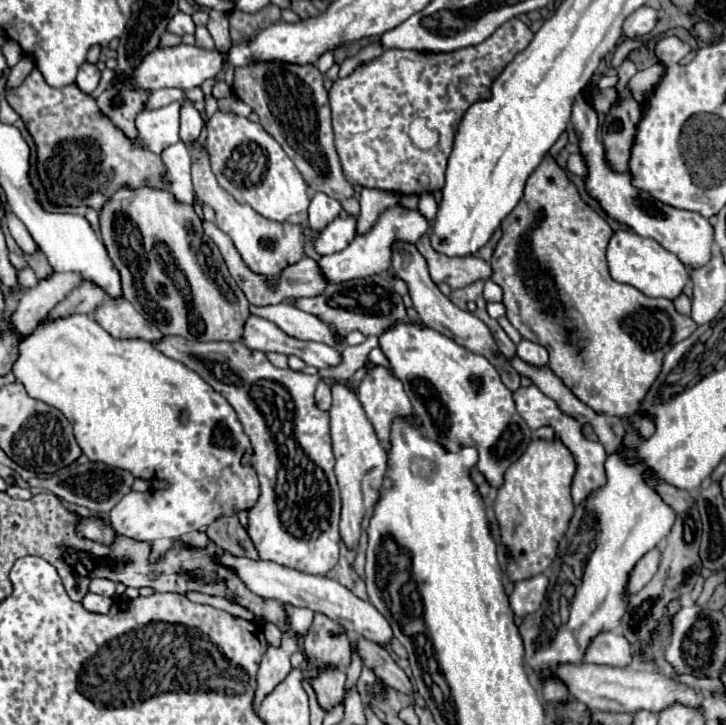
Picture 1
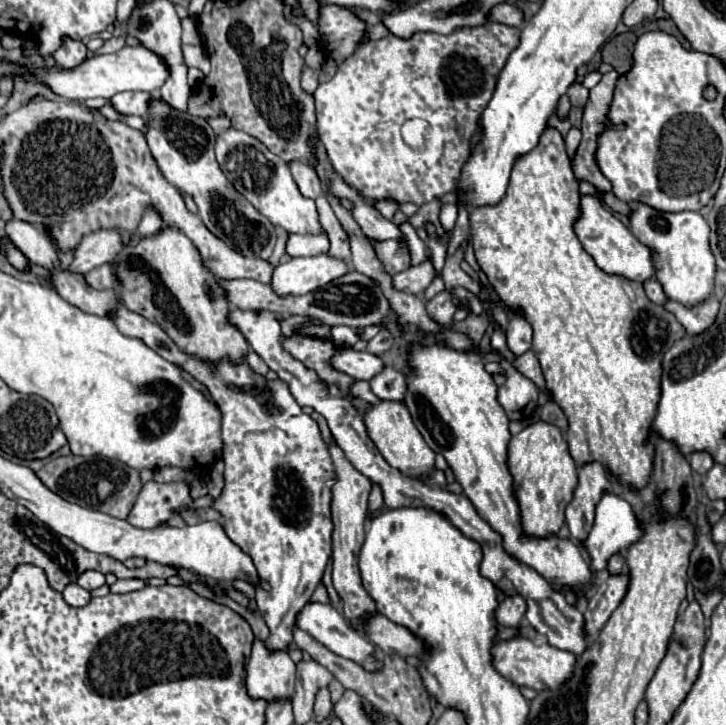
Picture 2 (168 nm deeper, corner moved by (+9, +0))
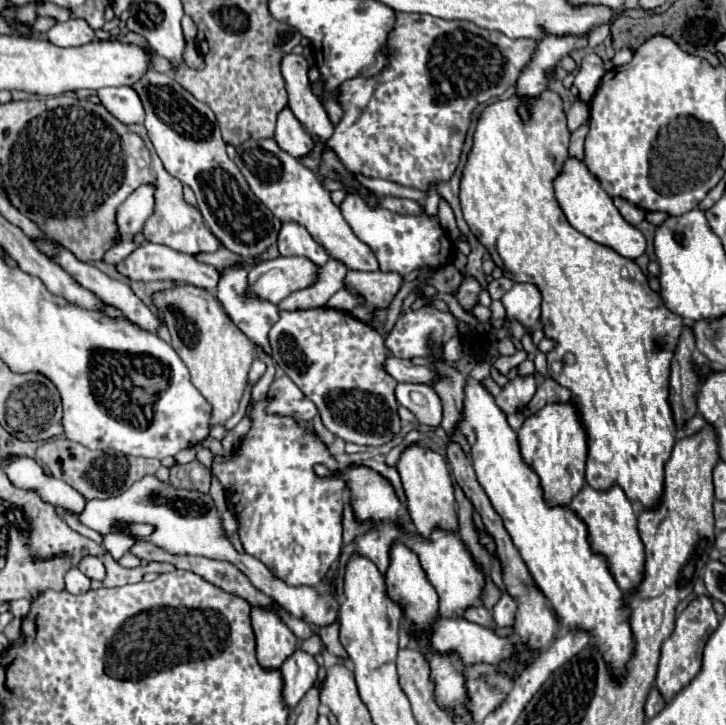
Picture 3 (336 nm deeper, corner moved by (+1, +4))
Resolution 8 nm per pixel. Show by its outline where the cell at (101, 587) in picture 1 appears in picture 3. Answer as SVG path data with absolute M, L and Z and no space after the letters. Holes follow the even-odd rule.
M84 556L78 564L78 568L88 576L88 578L94 578L94 580L104 580L106 576L106 568L102 564L102 560L98 556Z

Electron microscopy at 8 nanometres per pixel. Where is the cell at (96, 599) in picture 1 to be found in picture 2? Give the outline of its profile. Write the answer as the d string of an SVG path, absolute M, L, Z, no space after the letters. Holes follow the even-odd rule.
M68 584L68 588L62 590L62 596L64 600L70 604L70 606L86 606L90 602L90 592L80 588L78 584Z

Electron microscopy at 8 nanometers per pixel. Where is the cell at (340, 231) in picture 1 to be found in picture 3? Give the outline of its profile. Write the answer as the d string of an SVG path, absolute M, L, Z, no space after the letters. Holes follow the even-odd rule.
M284 222L278 234L278 252L280 256L304 256L316 266L322 266L328 262L328 254L312 236L308 230L296 222Z

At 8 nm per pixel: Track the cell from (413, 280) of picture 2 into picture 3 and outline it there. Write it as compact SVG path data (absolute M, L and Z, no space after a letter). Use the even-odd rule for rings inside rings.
M348 270L344 278L344 286L352 288L354 292L362 294L366 298L366 306L360 306L352 310L352 314L368 322L372 308L388 308L392 298L396 296L398 288L402 286L402 276L396 272L354 272Z

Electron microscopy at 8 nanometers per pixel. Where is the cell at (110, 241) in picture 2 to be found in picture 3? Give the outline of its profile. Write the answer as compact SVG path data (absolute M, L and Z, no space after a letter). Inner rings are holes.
M142 184L118 208L116 222L120 228L120 236L126 234L132 236L140 232L152 210L154 210L154 184Z

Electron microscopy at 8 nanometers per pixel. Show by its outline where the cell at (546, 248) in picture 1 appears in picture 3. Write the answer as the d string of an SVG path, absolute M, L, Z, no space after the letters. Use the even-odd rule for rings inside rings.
M546 88L538 98L532 100L530 104L530 118L522 120L520 116L520 98L518 96L510 96L506 100L496 100L492 104L488 104L482 112L480 118L476 122L476 132L474 132L474 144L472 150L466 158L466 164L462 168L462 178L460 178L460 206L464 212L464 220L470 226L472 234L486 246L486 250L492 254L494 258L494 248L504 264L504 272L510 280L514 282L532 282L540 288L542 292L542 328L546 338L552 338L556 342L554 350L548 352L548 364L552 364L554 360L562 360L562 356L566 352L572 352L576 356L576 362L572 366L564 366L564 370L560 374L554 374L552 378L556 382L560 382L562 386L572 390L572 402L576 404L582 422L586 426L588 432L588 462L586 462L586 484L592 486L594 490L608 490L612 486L620 486L628 500L638 500L644 508L656 508L662 492L664 492L664 464L670 458L672 446L676 442L676 424L674 424L674 416L672 416L672 408L668 404L668 388L670 388L670 360L674 356L680 332L684 328L684 320L680 316L676 316L674 312L670 312L664 302L660 300L660 294L654 292L648 286L648 278L642 274L642 270L638 268L638 264L630 258L620 256L618 252L614 252L608 246L602 246L594 240L590 240L588 236L584 236L582 232L578 232L576 228L572 228L564 216L564 212L560 212L560 206L556 202L554 196L554 188L552 188L552 180L554 176L560 172L560 164L566 160L568 156L568 140L570 140L570 130L566 128L566 116L564 116L564 104L562 98Z

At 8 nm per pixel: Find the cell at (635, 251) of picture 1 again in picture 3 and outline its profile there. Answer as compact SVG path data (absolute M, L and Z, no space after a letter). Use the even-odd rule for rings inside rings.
M568 156L558 172L558 176L554 178L554 192L556 192L556 200L562 208L562 212L566 214L568 222L582 234L586 234L588 238L610 246L612 250L616 250L618 254L636 260L638 256L644 254L646 250L646 238L644 234L630 226L618 212L618 208L612 204L612 198L604 192L604 188L598 184L598 180L588 172L586 164L574 156Z

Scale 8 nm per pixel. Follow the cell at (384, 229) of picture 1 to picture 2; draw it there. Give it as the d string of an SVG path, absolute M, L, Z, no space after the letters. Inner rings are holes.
M330 254L292 258L286 264L278 264L272 276L272 290L278 294L308 294L340 276L350 272L346 260L334 258Z

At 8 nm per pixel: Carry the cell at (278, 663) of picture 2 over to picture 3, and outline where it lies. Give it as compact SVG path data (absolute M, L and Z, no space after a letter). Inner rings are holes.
M272 602L268 608L252 606L250 610L250 620L256 634L256 654L264 668L280 668L298 644L298 638L284 624L276 608L278 604Z

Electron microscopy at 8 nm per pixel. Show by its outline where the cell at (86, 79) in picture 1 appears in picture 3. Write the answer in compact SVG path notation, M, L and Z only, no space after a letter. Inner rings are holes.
M70 18L66 22L58 22L46 32L46 38L56 46L84 46L94 40L94 30L82 18Z

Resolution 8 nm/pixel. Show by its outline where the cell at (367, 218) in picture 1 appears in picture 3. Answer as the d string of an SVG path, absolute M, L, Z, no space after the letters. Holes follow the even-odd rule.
M328 260L324 266L320 266L316 270L314 284L292 292L286 300L282 300L278 304L278 308L280 310L296 310L296 308L326 306L328 298L344 286L342 280L344 280L346 272L348 272L348 268L344 268L344 264L340 264L338 260Z

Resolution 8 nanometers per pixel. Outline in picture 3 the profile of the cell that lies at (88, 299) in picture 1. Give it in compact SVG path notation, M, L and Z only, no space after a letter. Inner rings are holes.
M142 242L140 248L136 248L124 262L120 262L118 272L128 276L130 280L176 280L176 282L186 282L194 286L202 286L208 292L216 292L216 268L208 264L200 264L194 260L190 254L176 252L168 246L162 244L152 244L152 242Z

